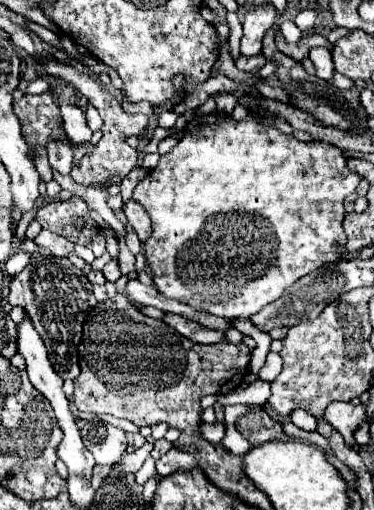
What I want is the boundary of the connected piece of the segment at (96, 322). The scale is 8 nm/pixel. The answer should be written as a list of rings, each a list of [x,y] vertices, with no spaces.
[[[118,293],[114,299],[106,299],[102,303],[98,303],[94,307],[94,311],[90,311],[90,319],[86,319],[86,331],[82,331],[82,343],[78,345],[78,361],[80,361],[80,375],[74,381],[74,403],[78,407],[78,411],[88,411],[88,413],[106,413],[106,415],[114,415],[120,419],[128,419],[132,423],[136,423],[138,427],[144,425],[156,425],[156,421],[166,421],[170,423],[170,427],[176,427],[182,435],[178,441],[180,449],[194,449],[198,451],[198,431],[202,425],[202,409],[200,409],[200,399],[204,395],[210,393],[228,393],[232,389],[236,389],[242,379],[248,375],[248,363],[250,363],[250,349],[244,343],[216,343],[216,345],[198,345],[182,335],[178,335],[172,327],[168,327],[164,321],[160,319],[152,319],[146,317],[134,303],[130,303],[122,293]]]

